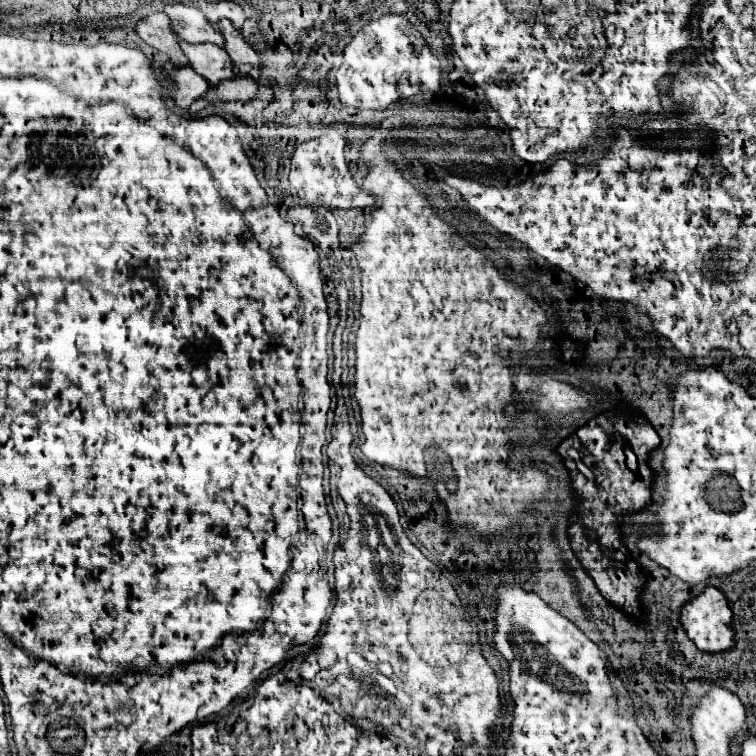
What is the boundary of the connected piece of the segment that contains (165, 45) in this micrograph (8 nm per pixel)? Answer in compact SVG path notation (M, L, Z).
M151 13L135 25L135 33L159 53L165 53L171 65L181 67L187 65L187 57L179 47L179 37L171 31L165 13Z

